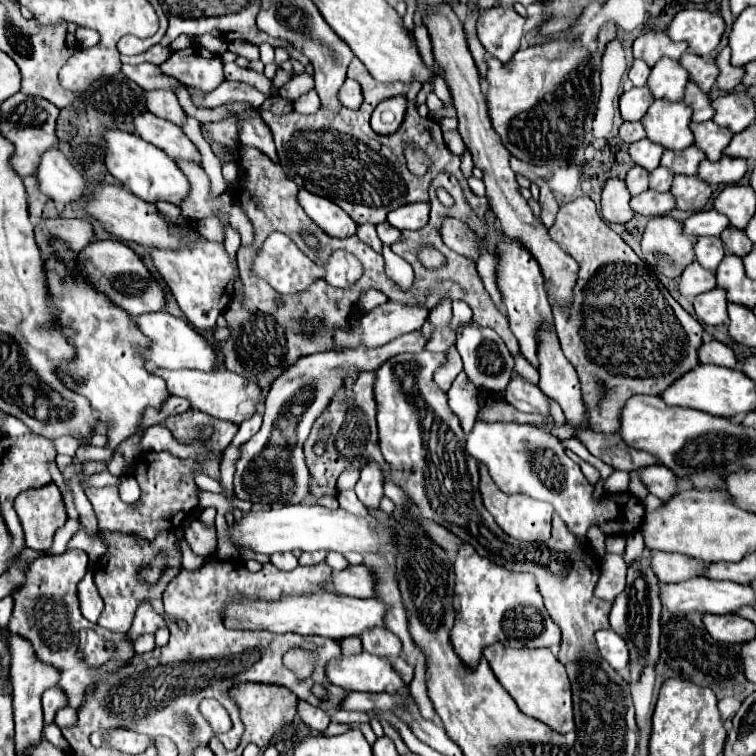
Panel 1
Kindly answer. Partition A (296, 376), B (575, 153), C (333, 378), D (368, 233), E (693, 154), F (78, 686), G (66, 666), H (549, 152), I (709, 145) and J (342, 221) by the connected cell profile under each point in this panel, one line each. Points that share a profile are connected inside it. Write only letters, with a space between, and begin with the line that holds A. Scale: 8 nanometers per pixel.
A C
B H
D
E
F G
I
J

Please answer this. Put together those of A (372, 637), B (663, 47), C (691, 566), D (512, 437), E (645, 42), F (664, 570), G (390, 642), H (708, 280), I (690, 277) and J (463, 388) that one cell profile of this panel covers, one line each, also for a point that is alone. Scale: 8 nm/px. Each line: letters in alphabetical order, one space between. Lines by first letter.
A G
B E
C F
D
H I
J

